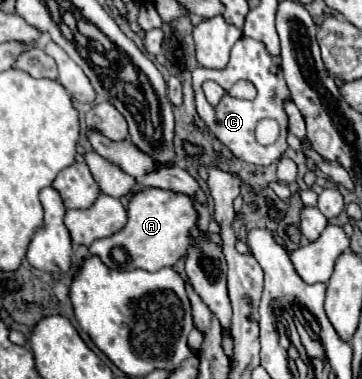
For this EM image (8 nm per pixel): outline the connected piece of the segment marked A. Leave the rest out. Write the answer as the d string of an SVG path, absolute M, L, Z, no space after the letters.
M146 188L132 192L126 210L128 210L126 226L108 238L92 242L90 246L90 254L100 256L100 260L108 268L120 270L142 268L148 272L156 272L164 266L174 266L180 258L186 256L188 246L194 242L190 232L198 228L200 218L190 196L162 188Z

